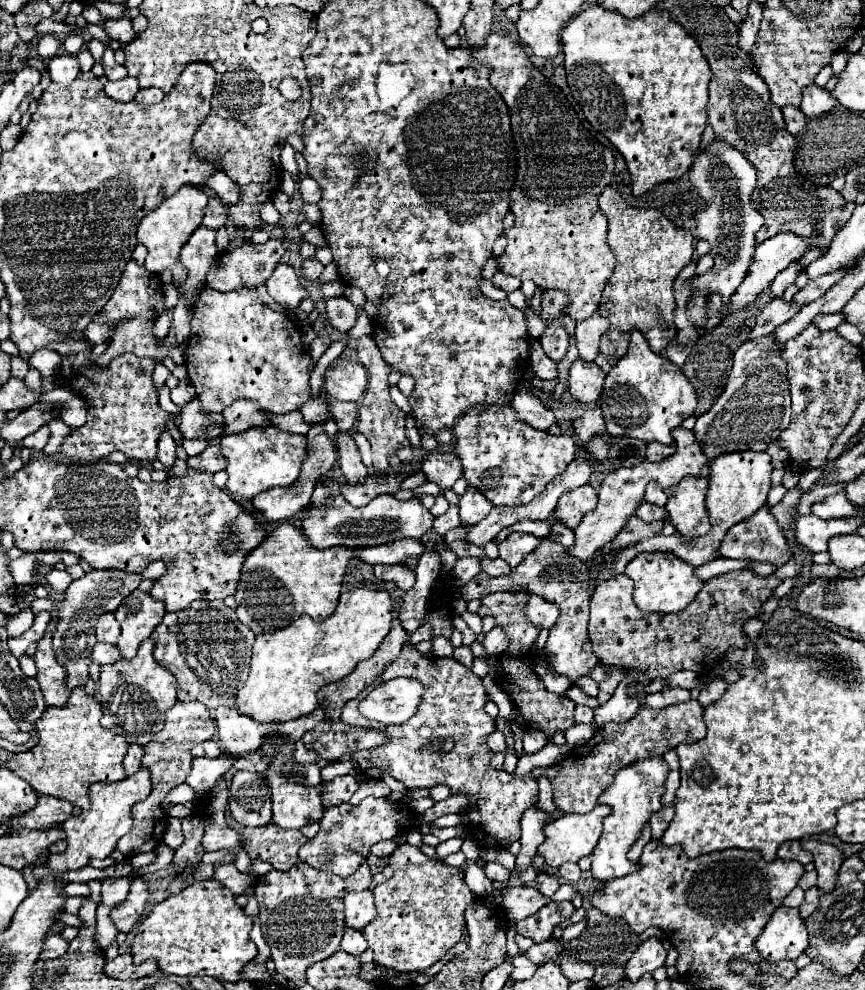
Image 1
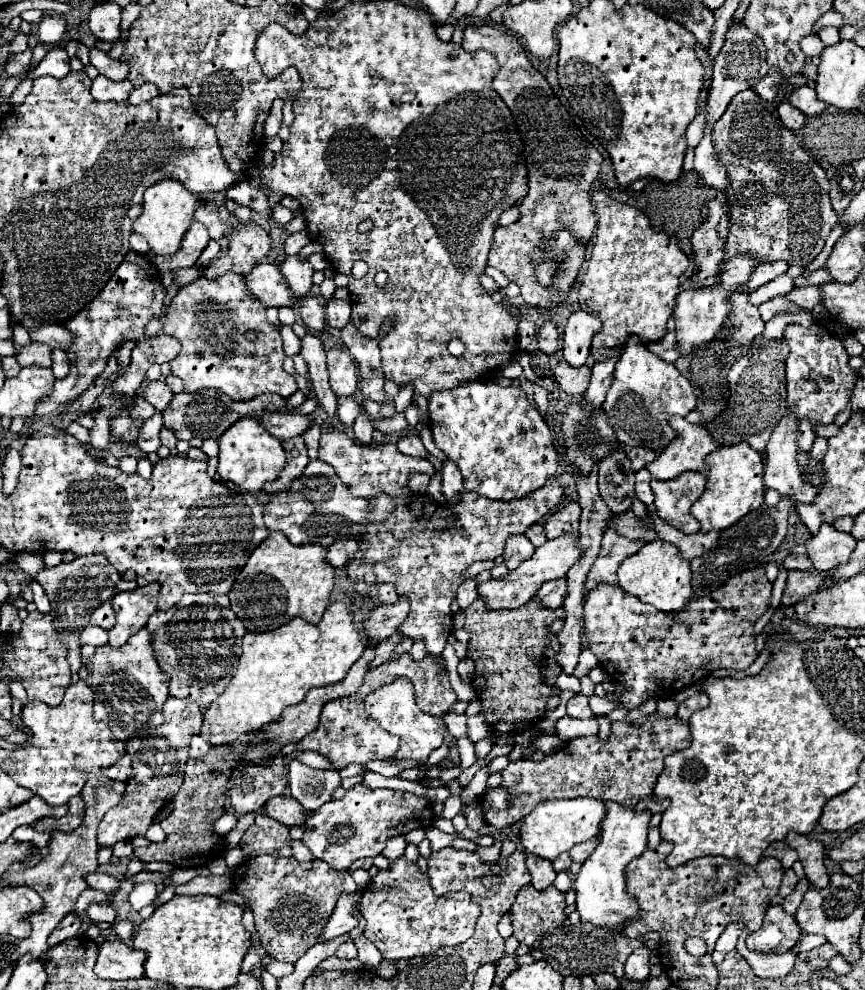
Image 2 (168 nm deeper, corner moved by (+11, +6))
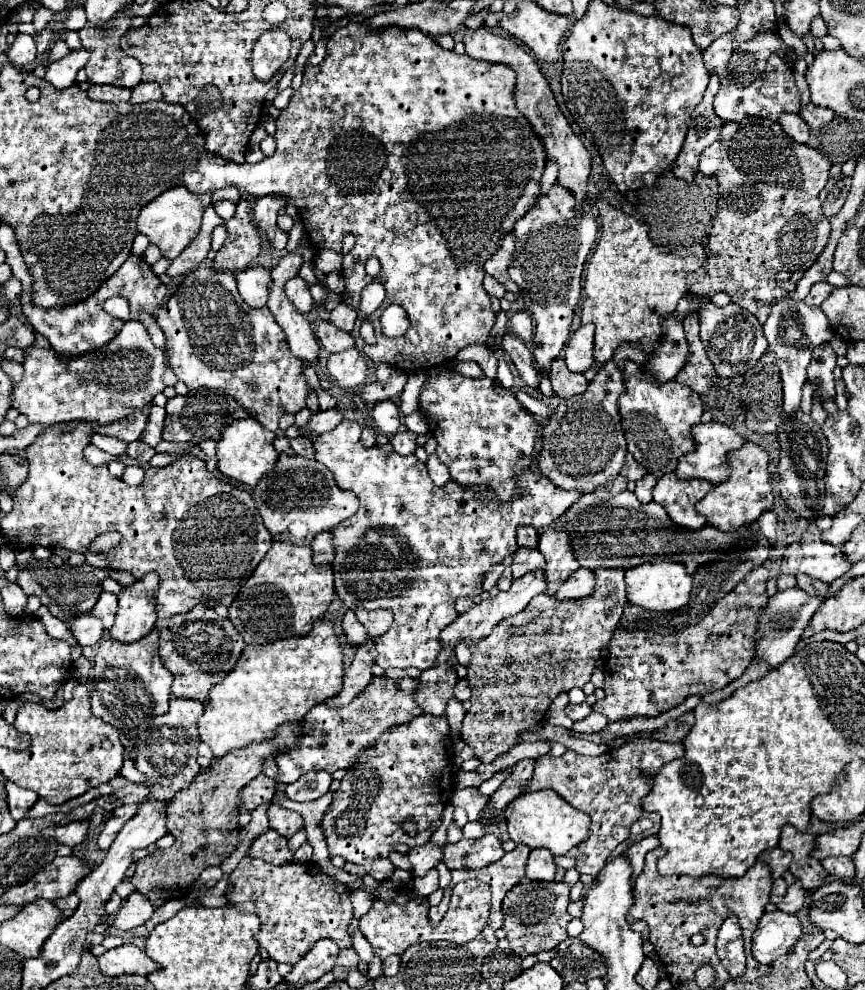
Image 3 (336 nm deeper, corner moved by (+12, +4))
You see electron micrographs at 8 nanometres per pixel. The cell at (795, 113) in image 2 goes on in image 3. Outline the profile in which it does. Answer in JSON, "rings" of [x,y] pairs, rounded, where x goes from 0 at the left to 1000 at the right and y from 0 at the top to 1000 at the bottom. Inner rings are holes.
{"rings":[[[905,114],[901,118],[901,126],[905,128],[905,132],[917,138],[921,144],[933,144],[938,130],[933,128],[933,124],[928,124],[928,120],[921,114]]]}

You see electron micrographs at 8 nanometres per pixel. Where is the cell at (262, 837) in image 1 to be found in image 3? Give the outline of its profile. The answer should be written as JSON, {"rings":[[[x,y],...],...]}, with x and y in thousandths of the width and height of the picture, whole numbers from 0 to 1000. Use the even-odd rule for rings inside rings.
{"rings":[[[316,837],[302,841],[288,856],[286,864],[299,866],[316,874],[329,874],[339,870],[339,860],[332,856],[332,847]]]}

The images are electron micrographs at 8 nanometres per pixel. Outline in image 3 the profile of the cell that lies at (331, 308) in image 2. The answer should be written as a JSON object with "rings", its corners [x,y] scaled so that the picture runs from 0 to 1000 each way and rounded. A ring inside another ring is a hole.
{"rings":[[[392,306],[385,314],[380,324],[394,332],[394,334],[408,334],[408,326],[410,326],[410,314],[408,310],[401,310],[401,306]]]}

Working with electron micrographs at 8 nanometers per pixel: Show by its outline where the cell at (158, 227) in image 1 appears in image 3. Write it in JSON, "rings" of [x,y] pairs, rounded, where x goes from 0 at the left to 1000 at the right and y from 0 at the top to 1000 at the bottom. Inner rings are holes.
{"rings":[[[198,189],[188,197],[170,205],[158,219],[158,233],[170,237],[177,247],[182,247],[193,262],[202,262],[228,237],[235,213],[244,207],[244,197],[225,197],[214,189]]]}

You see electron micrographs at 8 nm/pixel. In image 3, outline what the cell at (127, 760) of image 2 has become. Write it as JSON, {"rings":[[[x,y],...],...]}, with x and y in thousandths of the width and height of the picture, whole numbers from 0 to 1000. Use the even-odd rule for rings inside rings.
{"rings":[[[133,783],[133,787],[128,787],[126,793],[131,795],[131,801],[126,803],[131,817],[135,817],[135,815],[140,815],[140,813],[163,811],[165,805],[172,803],[172,797],[170,797],[170,795],[165,795],[165,793],[161,793],[161,791],[154,791],[154,789],[145,787],[142,783]]]}

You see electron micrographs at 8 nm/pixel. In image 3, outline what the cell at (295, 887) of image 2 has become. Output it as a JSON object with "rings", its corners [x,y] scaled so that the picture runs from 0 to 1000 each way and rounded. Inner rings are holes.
{"rings":[[[281,866],[265,884],[260,904],[272,904],[272,910],[295,910],[297,924],[302,928],[302,940],[297,953],[320,973],[341,975],[360,953],[383,946],[394,959],[406,957],[401,934],[408,928],[408,914],[399,894],[362,878],[357,872],[329,872],[313,874],[295,866]]]}

